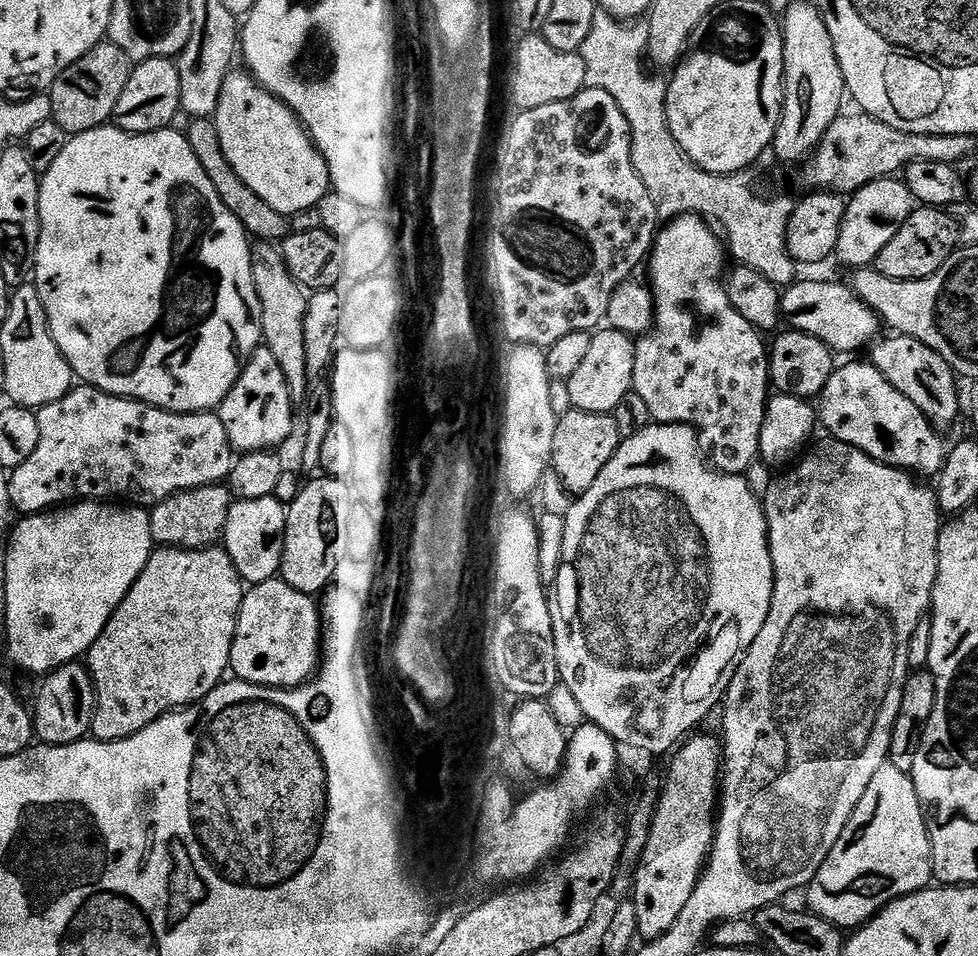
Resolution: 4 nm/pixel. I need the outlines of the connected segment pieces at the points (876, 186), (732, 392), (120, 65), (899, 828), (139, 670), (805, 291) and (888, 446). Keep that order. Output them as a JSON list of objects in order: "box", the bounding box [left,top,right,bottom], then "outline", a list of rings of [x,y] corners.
[{"box":[834,178,914,270],"outline":[[[900,178],[875,180],[851,193],[847,201],[841,233],[834,253],[848,270],[866,268],[875,265],[878,254],[882,254],[882,246],[898,234],[914,211],[914,201],[907,184]]]},{"box":[630,216,770,474],"outline":[[[675,216],[657,231],[650,253],[655,323],[635,341],[630,388],[646,402],[655,423],[688,424],[696,428],[705,441],[708,439],[728,451],[729,473],[744,474],[752,463],[757,463],[760,454],[764,410],[770,399],[769,349],[766,342],[764,346],[765,337],[730,302],[724,281],[724,256],[725,241],[702,216]]]},{"box":[50,42,133,136],"outline":[[[115,42],[96,44],[52,85],[50,98],[53,121],[70,136],[107,125],[116,115],[118,98],[122,98],[122,90],[126,90],[126,82],[130,82],[133,67],[133,61]]]},{"box":[806,762,933,930],"outline":[[[889,762],[870,778],[870,786],[866,786],[862,802],[854,806],[842,838],[834,842],[834,850],[814,874],[806,889],[807,907],[841,930],[855,930],[890,902],[921,892],[933,880],[932,843],[914,782],[909,773]]]},{"box":[86,547,246,740],"outline":[[[157,547],[146,562],[142,574],[134,582],[134,586],[126,594],[124,601],[118,605],[115,614],[108,619],[102,634],[92,643],[86,653],[86,667],[92,675],[92,685],[96,691],[96,712],[92,715],[91,735],[97,740],[125,740],[128,736],[150,726],[159,716],[167,712],[189,707],[204,699],[225,679],[232,662],[232,643],[236,637],[236,623],[240,617],[240,607],[244,601],[246,585],[241,580],[230,554],[223,547],[210,548],[166,548]]]},{"box":[780,279,882,354],"outline":[[[797,279],[783,289],[780,311],[791,331],[820,339],[836,354],[856,352],[868,343],[871,345],[877,339],[876,331],[882,328],[882,321],[874,309],[859,300],[847,283],[835,284],[832,280]]]},{"box":[818,363,946,478],"outline":[[[841,363],[818,397],[818,420],[823,427],[824,424],[828,427],[829,437],[862,450],[880,464],[900,468],[920,478],[935,477],[944,467],[946,444],[940,441],[941,433],[929,422],[926,414],[922,414],[922,410],[918,410],[918,406],[914,406],[914,402],[906,398],[906,394],[898,394],[898,390],[894,390],[894,386],[886,382],[886,378],[876,368],[875,363],[844,365]]]}]

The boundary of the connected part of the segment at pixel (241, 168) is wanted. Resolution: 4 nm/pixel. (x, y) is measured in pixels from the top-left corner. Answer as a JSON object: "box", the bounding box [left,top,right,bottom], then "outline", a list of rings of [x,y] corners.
{"box":[214,94,330,218],"outline":[[[225,94],[218,98],[218,110],[214,117],[214,127],[222,154],[226,162],[242,178],[242,182],[260,199],[261,205],[278,210],[289,218],[315,209],[323,196],[330,191],[328,167],[324,161],[324,155],[316,149],[312,143],[312,137],[308,135],[303,124],[283,106],[276,108],[248,108],[244,100],[231,100],[231,95]]]}

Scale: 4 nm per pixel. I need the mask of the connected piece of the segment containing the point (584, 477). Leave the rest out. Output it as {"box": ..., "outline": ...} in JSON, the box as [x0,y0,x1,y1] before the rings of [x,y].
{"box":[552,410,620,493],"outline":[[[571,410],[556,422],[552,468],[558,472],[558,477],[570,493],[585,492],[590,490],[590,486],[594,486],[594,478],[602,474],[606,462],[614,458],[614,454],[620,449],[620,441],[618,422],[614,422],[611,414]]]}

